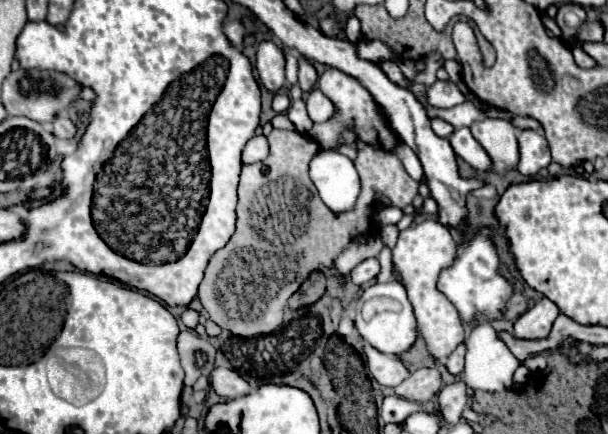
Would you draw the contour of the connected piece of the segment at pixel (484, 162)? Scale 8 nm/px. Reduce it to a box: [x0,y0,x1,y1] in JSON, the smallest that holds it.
[449,128,493,172]

